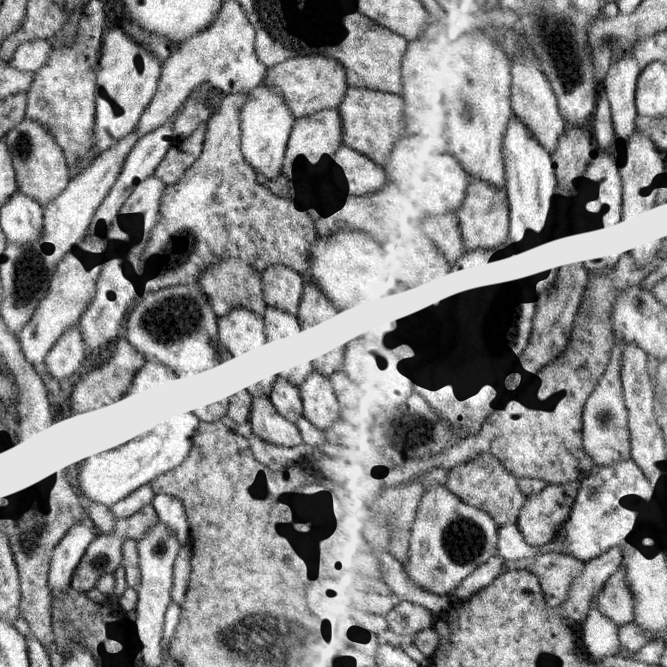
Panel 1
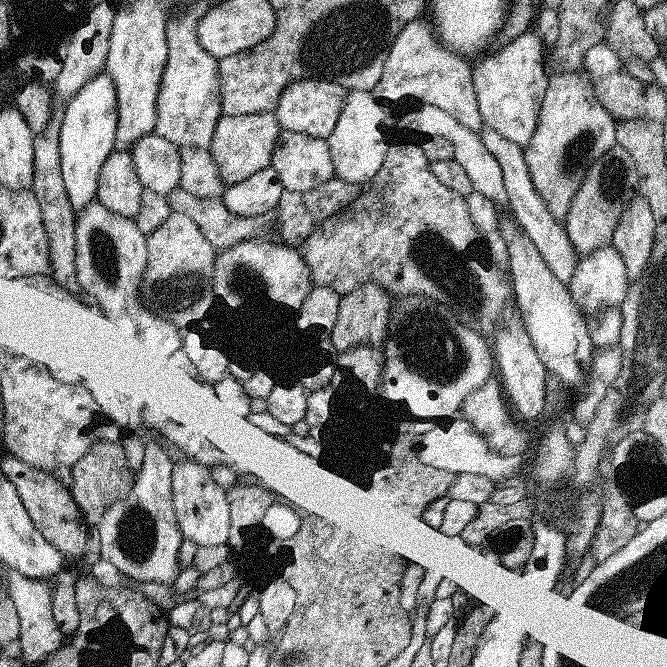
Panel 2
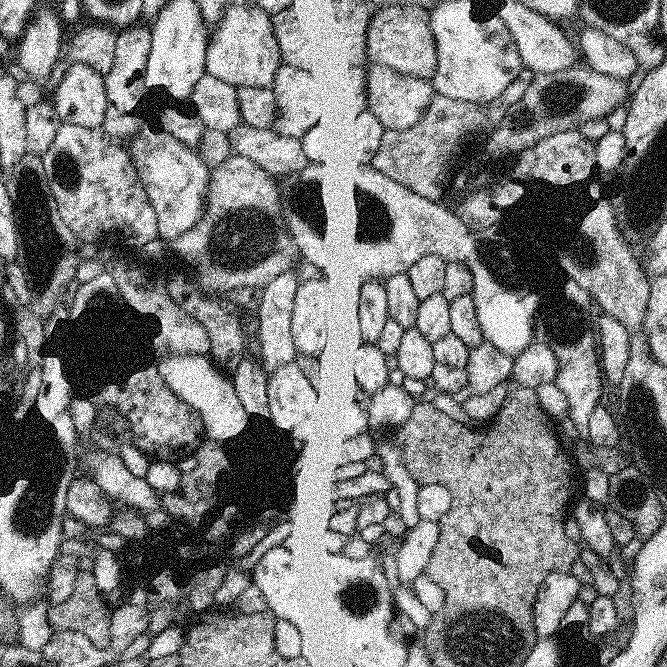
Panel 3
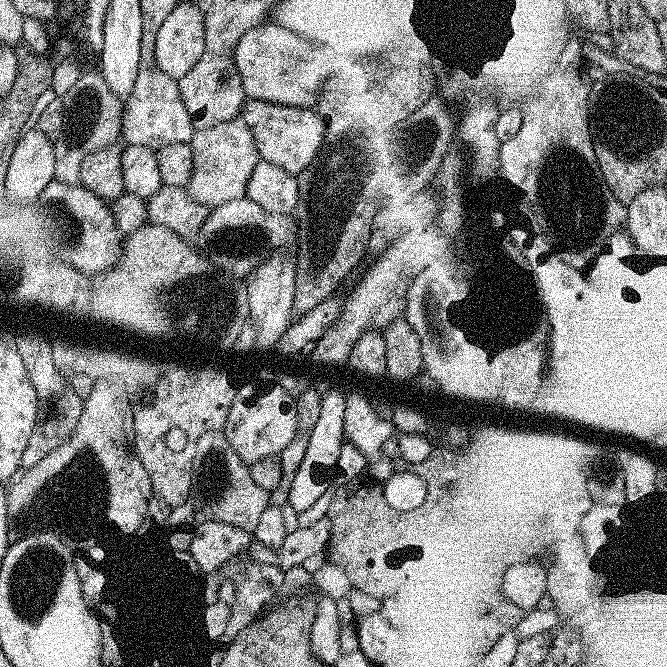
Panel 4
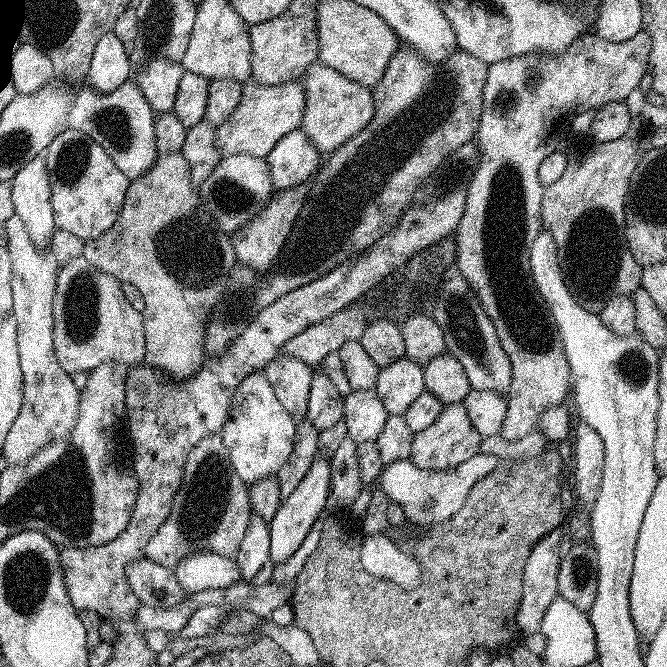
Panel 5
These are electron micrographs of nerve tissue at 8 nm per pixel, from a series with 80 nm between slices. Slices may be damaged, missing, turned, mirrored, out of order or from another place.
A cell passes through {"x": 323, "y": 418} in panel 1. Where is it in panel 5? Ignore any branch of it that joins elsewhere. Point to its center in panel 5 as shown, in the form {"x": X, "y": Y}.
{"x": 365, "y": 417}

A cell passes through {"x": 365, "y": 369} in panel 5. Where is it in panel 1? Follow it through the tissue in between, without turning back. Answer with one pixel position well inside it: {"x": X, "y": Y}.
{"x": 316, "y": 316}

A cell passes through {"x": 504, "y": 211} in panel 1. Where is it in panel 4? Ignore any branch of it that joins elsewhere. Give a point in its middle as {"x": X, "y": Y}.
{"x": 102, "y": 170}

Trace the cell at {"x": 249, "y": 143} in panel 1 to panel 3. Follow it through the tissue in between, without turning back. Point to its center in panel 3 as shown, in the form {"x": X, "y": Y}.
{"x": 478, "y": 65}

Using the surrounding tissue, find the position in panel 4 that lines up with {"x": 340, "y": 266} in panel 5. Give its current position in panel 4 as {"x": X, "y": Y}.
{"x": 334, "y": 281}

